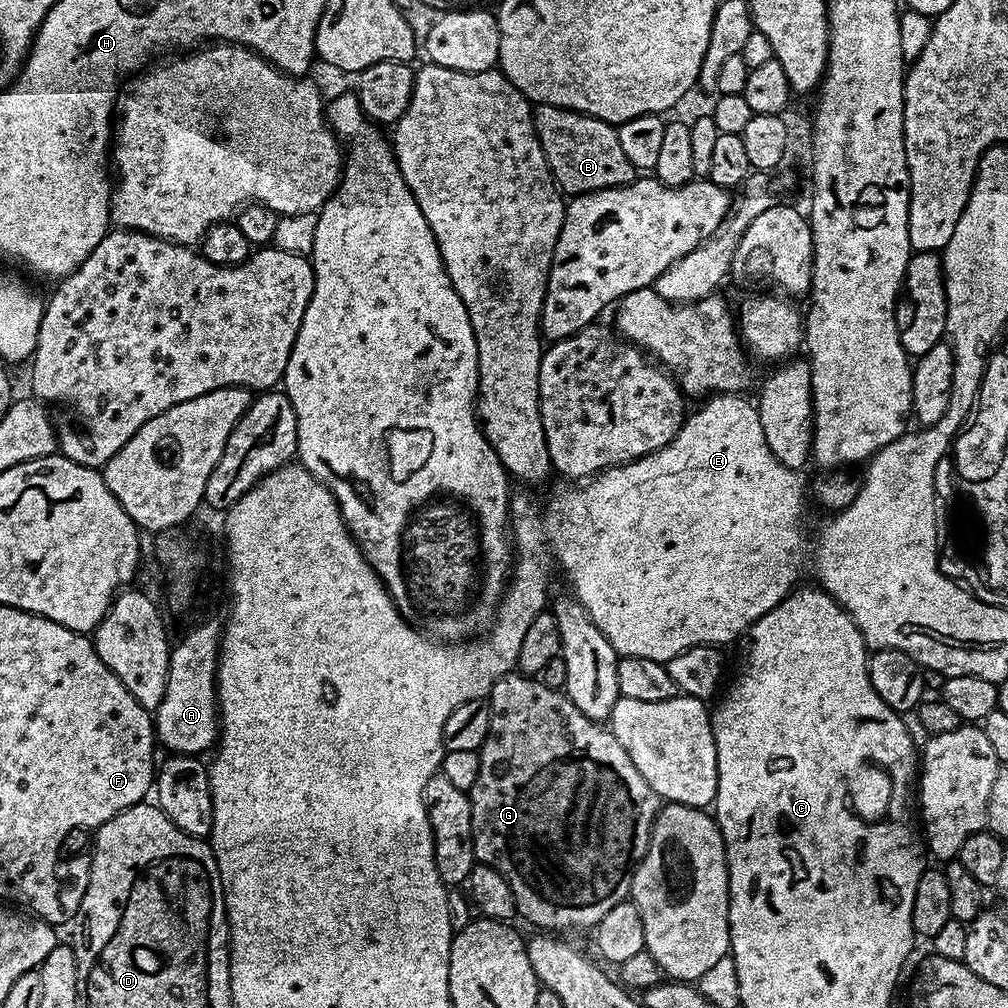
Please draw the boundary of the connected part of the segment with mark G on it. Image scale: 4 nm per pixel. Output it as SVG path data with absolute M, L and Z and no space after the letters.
M506 674L492 684L490 693L490 730L486 742L481 746L480 765L478 766L478 782L474 782L472 797L472 845L479 863L490 866L510 882L510 890L514 894L517 913L525 916L540 930L556 930L552 928L588 928L596 925L614 910L614 906L625 903L632 891L632 873L636 871L640 859L648 852L648 839L652 833L652 822L658 811L658 797L650 790L646 778L638 774L638 766L630 762L630 754L622 750L622 742L614 738L614 734L603 723L586 718L574 702L563 691L546 686L543 679L523 674Z

